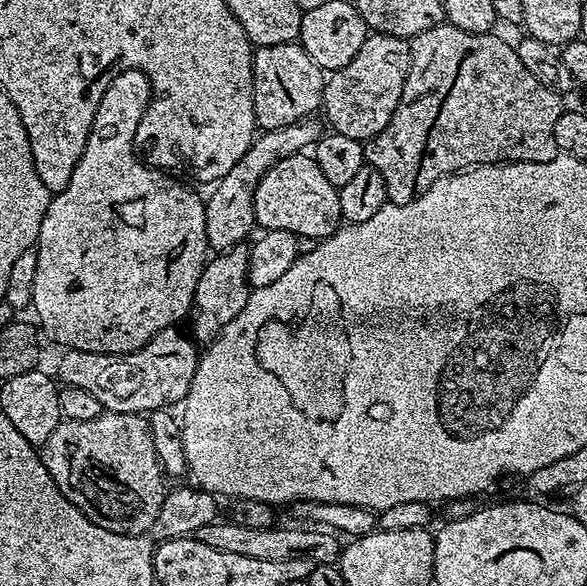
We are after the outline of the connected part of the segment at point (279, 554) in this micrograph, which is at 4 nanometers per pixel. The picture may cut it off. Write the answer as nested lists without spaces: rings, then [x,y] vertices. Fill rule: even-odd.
[[[218,518],[209,525],[200,526],[195,538],[211,550],[227,550],[227,554],[244,554],[246,558],[263,558],[267,562],[291,562],[291,558],[311,558],[315,564],[337,564],[341,559],[342,541],[338,533],[320,526],[299,526],[303,528],[260,528],[247,526],[236,519]]]

